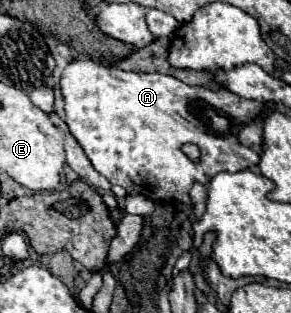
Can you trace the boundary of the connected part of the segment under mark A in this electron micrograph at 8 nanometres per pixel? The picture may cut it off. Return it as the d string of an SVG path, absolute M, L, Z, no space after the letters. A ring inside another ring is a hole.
M94 60L70 62L62 72L60 88L66 124L72 136L92 166L110 184L122 186L128 194L142 194L156 202L190 204L188 190L194 182L208 184L220 170L246 170L260 160L258 154L242 146L234 134L212 134L194 110L196 102L206 102L240 124L250 122L262 112L262 102L240 98L226 88L210 90L204 86L188 86L172 76L124 72ZM186 142L200 148L202 160L198 164L188 160L180 150Z

